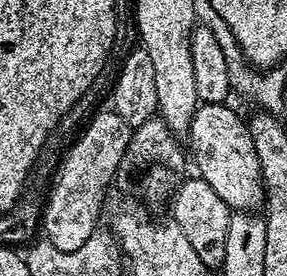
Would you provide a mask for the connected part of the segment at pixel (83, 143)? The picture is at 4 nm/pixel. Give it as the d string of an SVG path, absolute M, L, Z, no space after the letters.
M98 111L88 121L86 127L78 133L76 140L69 146L70 154L61 158L57 172L53 174L52 184L48 189L46 207L42 210L41 228L45 240L51 241L62 253L76 251L99 228L98 220L102 217L102 204L106 201L106 192L110 189L114 177L119 176L118 168L124 159L124 151L130 142L132 127L113 111Z

